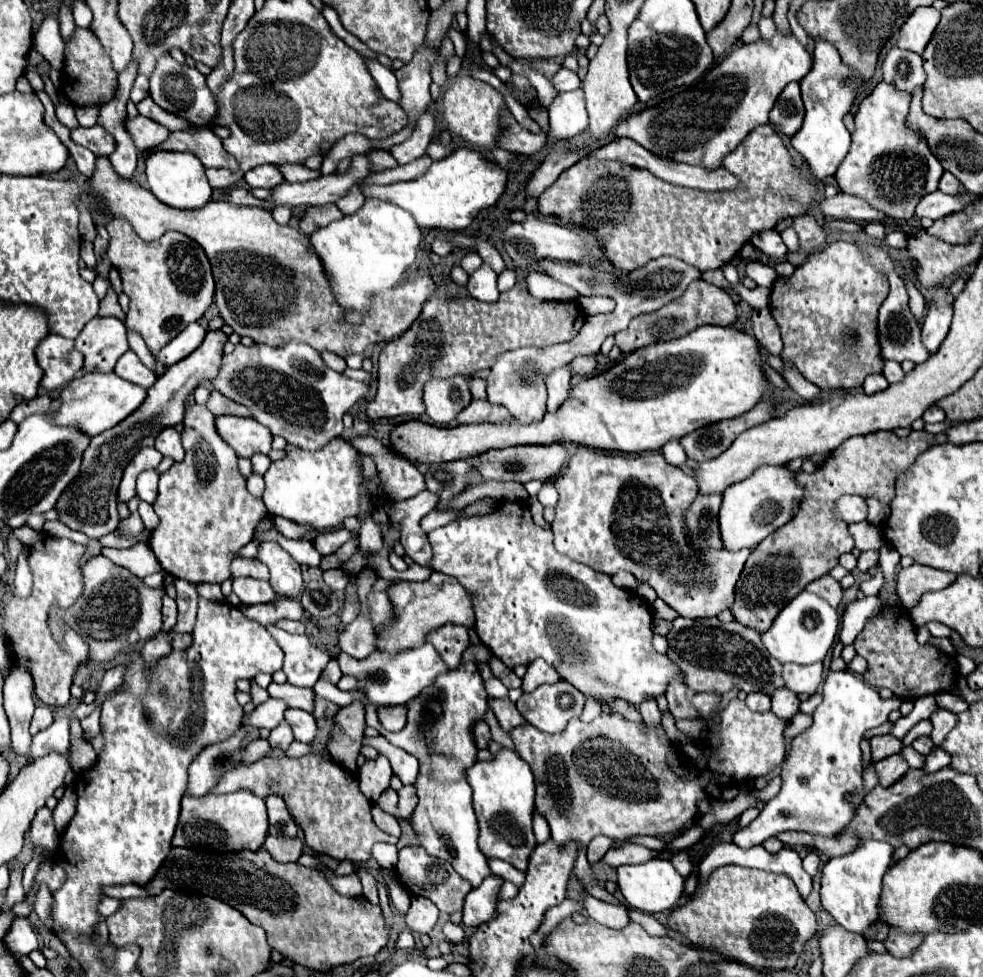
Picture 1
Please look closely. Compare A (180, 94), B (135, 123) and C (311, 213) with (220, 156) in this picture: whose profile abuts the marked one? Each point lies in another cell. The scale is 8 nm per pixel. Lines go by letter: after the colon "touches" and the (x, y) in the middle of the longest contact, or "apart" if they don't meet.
A: touches (200, 125)
B: touches (163, 141)
C: apart

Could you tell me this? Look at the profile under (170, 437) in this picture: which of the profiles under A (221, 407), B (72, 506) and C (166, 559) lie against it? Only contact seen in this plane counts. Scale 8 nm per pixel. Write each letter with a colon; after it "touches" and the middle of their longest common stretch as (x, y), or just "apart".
A: apart
B: touches (160, 432)
C: touches (183, 448)

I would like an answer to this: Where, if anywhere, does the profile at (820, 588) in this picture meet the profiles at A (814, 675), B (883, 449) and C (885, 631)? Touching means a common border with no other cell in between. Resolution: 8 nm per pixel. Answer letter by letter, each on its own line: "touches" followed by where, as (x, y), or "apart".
A: apart
B: touches (815, 579)
C: apart

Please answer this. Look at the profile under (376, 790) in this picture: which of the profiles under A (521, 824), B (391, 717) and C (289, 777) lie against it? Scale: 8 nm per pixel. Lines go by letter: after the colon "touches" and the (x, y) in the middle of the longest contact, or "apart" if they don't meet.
A: apart
B: apart
C: touches (361, 791)

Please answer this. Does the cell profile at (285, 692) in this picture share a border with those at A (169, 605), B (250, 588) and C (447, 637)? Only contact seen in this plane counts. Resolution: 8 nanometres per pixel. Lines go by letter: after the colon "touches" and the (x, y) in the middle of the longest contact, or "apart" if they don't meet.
A: apart
B: apart
C: apart

